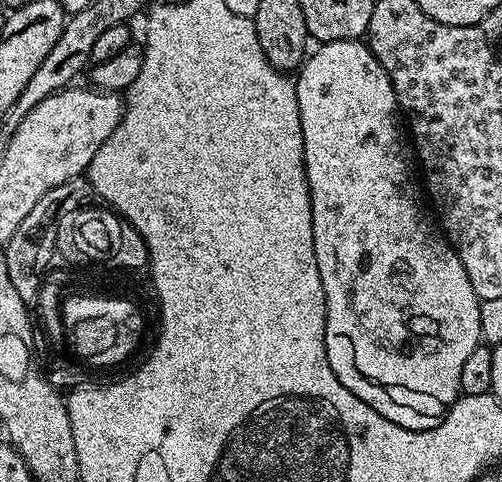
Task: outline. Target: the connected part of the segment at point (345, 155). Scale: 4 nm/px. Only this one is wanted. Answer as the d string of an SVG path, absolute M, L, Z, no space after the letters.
M362 39L327 41L319 44L317 48L318 50L315 53L313 50L297 70L296 99L300 103L304 163L306 164L306 178L310 184L312 239L316 251L316 267L320 267L320 283L324 283L328 363L336 379L340 379L340 383L344 383L344 387L348 387L352 395L364 399L368 407L380 411L384 419L405 429L431 429L442 422L450 406L458 400L460 367L464 367L468 355L472 355L474 348L483 340L478 296L476 291L472 291L472 283L468 283L468 271L464 271L458 252L446 240L441 228L432 220L432 213L428 208L427 198L420 188L420 177L416 172L416 154L411 142L404 136L403 126L402 129L398 126L398 117L400 121L398 96L394 93L388 71L384 71L380 59L376 59L369 44Z

